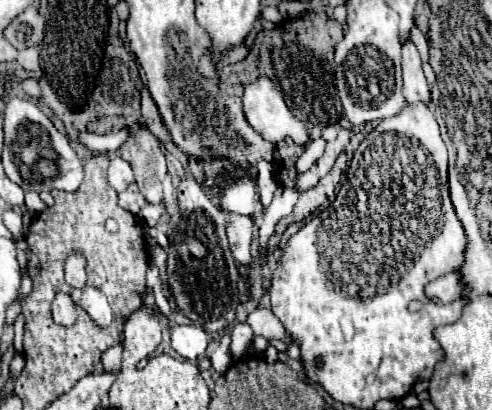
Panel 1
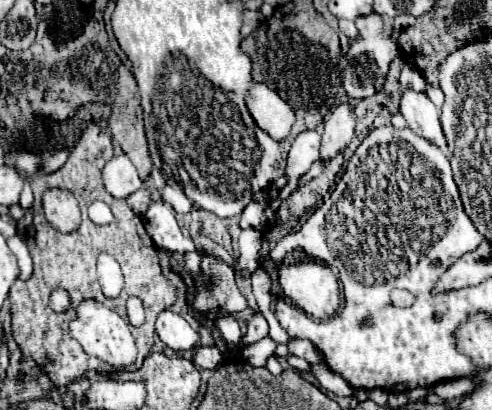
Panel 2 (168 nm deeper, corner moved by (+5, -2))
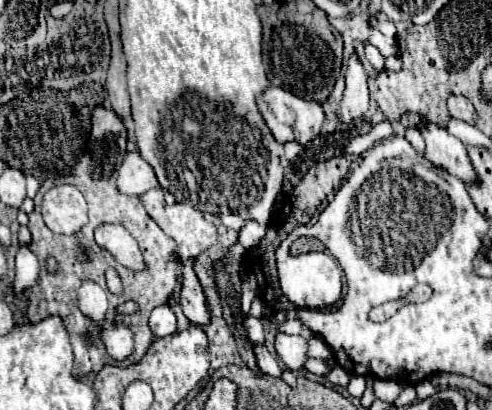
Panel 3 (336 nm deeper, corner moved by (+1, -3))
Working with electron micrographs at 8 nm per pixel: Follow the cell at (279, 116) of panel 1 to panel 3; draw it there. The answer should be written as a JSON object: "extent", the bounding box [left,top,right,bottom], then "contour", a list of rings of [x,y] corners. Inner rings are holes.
{"extent":[256,87,324,143],"contour":[[[268,87],[262,95],[258,95],[256,103],[258,103],[258,109],[260,109],[266,125],[270,127],[270,131],[278,143],[288,143],[288,141],[308,143],[320,135],[320,127],[324,123],[324,111],[318,103],[304,101],[304,99],[284,91],[282,87]]]}

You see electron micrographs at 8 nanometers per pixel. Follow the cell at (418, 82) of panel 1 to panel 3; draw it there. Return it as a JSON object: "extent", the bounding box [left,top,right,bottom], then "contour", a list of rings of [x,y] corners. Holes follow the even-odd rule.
{"extent":[418,119,476,183],"contour":[[[422,119],[418,129],[426,141],[426,157],[434,165],[448,169],[464,183],[472,183],[476,179],[466,147],[460,139],[450,135],[444,127],[436,127],[436,123],[428,123],[428,119]]]}

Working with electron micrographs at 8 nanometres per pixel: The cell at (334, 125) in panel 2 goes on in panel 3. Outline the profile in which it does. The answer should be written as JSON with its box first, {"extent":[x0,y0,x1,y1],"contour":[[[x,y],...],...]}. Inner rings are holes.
{"extent":[338,55,368,125],"contour":[[[358,55],[350,57],[346,71],[346,89],[338,109],[338,119],[346,125],[354,123],[368,111],[368,87],[366,87],[366,71],[358,61]]]}

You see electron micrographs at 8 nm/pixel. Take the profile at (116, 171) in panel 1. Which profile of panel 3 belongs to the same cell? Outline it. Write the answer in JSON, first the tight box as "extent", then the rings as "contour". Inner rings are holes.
{"extent":[118,153,156,195],"contour":[[[128,153],[118,169],[118,191],[124,195],[142,195],[156,185],[152,167],[138,153]]]}

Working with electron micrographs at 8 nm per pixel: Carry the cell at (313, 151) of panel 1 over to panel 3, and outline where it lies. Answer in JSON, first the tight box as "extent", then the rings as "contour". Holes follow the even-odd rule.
{"extent":[238,219,266,249],"contour":[[[246,219],[244,227],[240,229],[238,233],[238,241],[244,249],[252,249],[260,243],[260,239],[266,235],[266,227],[264,225],[258,225],[258,221],[254,219]]]}

